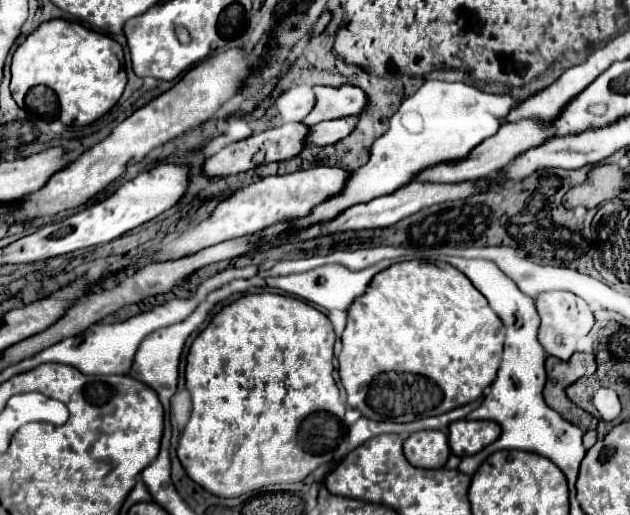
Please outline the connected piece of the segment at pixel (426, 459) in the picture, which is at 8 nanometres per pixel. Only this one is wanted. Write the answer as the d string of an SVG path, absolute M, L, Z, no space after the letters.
M423 430L411 434L403 444L403 452L407 460L419 468L441 468L451 456L447 434L441 430Z

